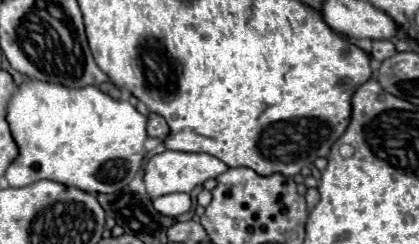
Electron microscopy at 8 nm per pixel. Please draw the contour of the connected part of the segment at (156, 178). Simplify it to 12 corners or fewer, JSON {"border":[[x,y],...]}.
{"border":[[164,151],[148,159],[150,197],[190,193],[228,167],[208,153]]}

